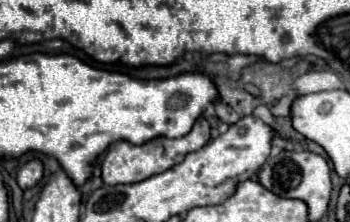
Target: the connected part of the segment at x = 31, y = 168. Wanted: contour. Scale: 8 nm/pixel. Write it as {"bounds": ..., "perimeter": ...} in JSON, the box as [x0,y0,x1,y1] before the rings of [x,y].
{"bounds":[18,159,42,189],"perimeter":[[[32,159],[28,161],[20,171],[18,171],[18,185],[22,189],[30,189],[34,187],[40,179],[42,179],[42,163],[38,159]]]}

